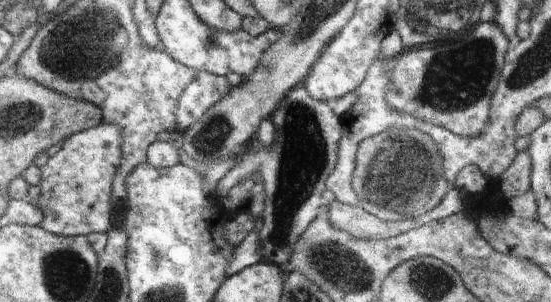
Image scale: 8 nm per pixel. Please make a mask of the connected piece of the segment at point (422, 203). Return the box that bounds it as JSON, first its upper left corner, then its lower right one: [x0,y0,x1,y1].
[352,128,453,222]

